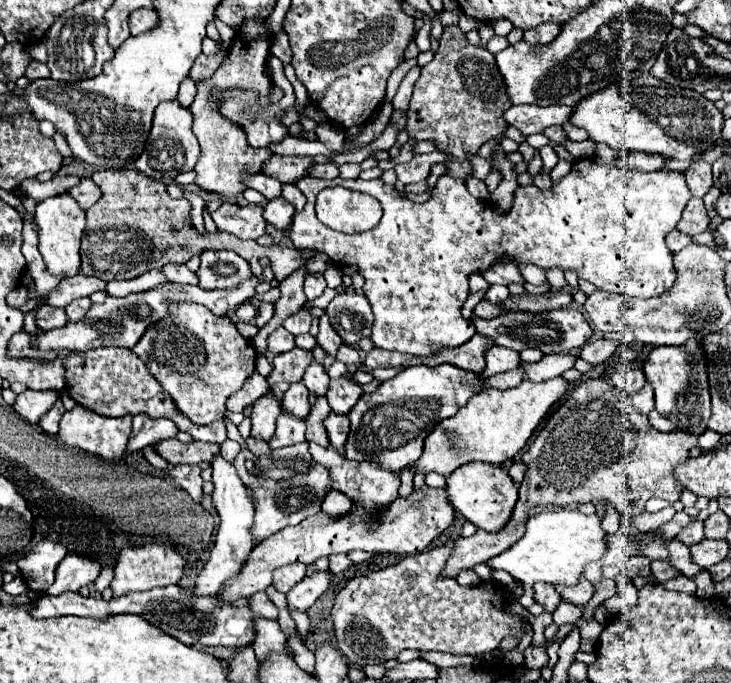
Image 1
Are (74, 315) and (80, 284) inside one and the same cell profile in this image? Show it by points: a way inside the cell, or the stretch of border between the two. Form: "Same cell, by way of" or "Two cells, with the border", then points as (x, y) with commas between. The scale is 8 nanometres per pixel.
Two cells, with the border (65, 308), (67, 305), (70, 305), (73, 301), (79, 300), (80, 298), (89, 298)

